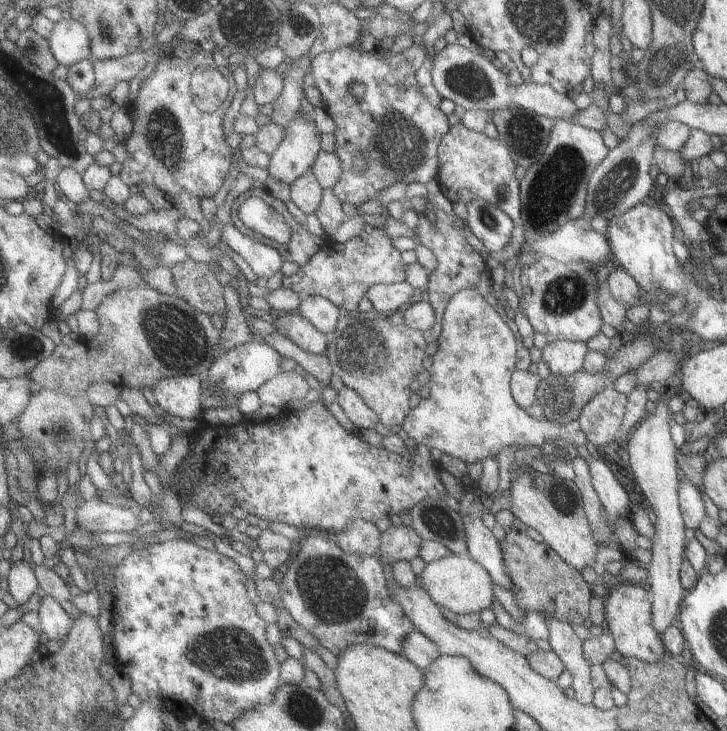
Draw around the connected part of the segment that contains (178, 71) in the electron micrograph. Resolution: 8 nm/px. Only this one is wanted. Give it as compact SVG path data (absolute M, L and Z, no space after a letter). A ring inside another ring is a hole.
M201 49L191 59L170 56L157 64L156 70L144 78L140 94L131 106L135 130L126 141L128 156L121 175L129 186L147 182L175 199L182 192L193 193L198 199L214 198L226 184L234 168L234 152L226 141L226 116L238 84L231 68L218 66L213 52ZM199 67L218 68L231 82L232 95L216 112L203 112L193 98L193 77Z

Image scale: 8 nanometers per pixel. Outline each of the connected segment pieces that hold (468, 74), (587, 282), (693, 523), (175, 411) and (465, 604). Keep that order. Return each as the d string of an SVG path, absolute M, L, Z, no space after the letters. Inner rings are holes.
M450 44L440 50L432 62L432 81L442 99L449 99L465 110L494 112L500 108L524 108L529 112L560 119L567 119L578 112L572 98L555 92L550 86L522 82L513 87L507 71L497 62L491 62L478 51L472 51L460 44Z
M541 258L527 267L521 266L520 281L522 297L518 309L529 320L534 333L544 334L548 343L556 340L587 342L601 332L602 318L597 306L598 284L602 284L596 276L597 268L592 262L571 261L560 263L550 258Z
M686 480L679 481L678 504L680 504L684 526L695 530L700 526L700 522L704 520L707 513L703 504L704 496L690 480L687 481L687 483Z
M177 375L162 380L154 391L158 409L174 417L196 419L204 410L204 377Z
M450 554L440 560L428 562L420 574L422 588L430 596L430 600L444 610L458 615L481 613L490 607L495 596L492 592L492 580L484 567L469 557Z

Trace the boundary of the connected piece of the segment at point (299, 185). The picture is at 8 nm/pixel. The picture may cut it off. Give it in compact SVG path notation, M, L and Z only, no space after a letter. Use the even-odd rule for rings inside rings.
M313 170L291 185L291 201L306 215L317 214L325 199L325 189Z

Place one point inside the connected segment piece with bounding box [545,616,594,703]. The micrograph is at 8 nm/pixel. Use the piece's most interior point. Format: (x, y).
(566, 645)

